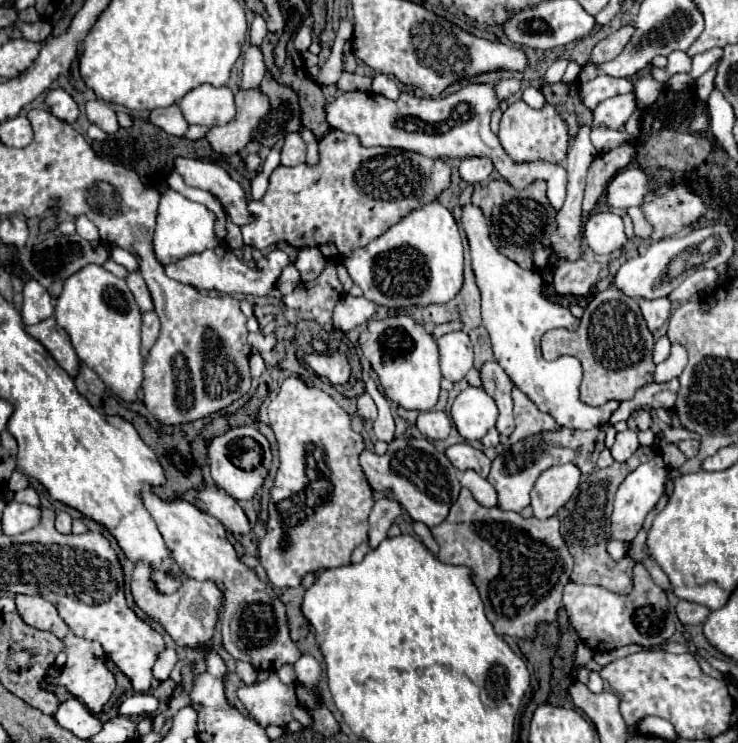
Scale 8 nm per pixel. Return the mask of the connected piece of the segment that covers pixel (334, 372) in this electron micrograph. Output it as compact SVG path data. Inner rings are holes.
M312 353L304 361L316 371L318 377L326 377L332 385L340 385L350 379L350 365L342 353Z

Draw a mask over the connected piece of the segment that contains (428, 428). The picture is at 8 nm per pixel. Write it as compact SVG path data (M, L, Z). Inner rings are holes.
M424 411L416 421L418 431L428 439L446 439L452 431L452 423L444 411Z

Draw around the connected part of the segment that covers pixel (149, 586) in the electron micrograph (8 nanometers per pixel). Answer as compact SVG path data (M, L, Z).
M138 563L132 575L132 595L136 599L136 605L146 611L150 617L160 621L164 629L170 633L170 637L178 645L186 647L198 647L210 641L212 629L218 619L218 609L222 605L222 591L214 581L196 581L192 577L182 579L182 585L174 593L160 593L156 589L156 583L152 579L152 569L148 563Z

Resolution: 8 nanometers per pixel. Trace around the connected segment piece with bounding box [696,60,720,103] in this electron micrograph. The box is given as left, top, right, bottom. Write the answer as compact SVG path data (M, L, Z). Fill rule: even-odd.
M718 60L714 65L704 73L699 79L696 80L696 93L698 98L702 102L707 102L708 97L714 88L714 78L717 72L720 60Z

